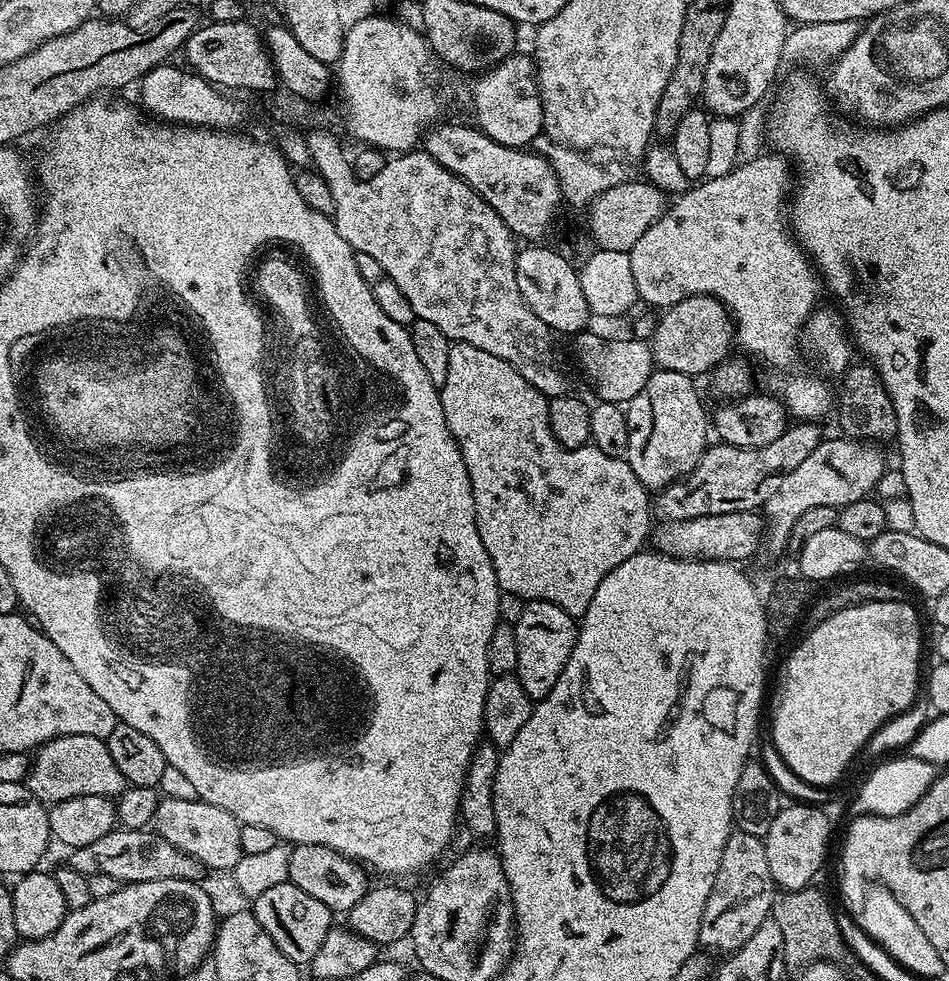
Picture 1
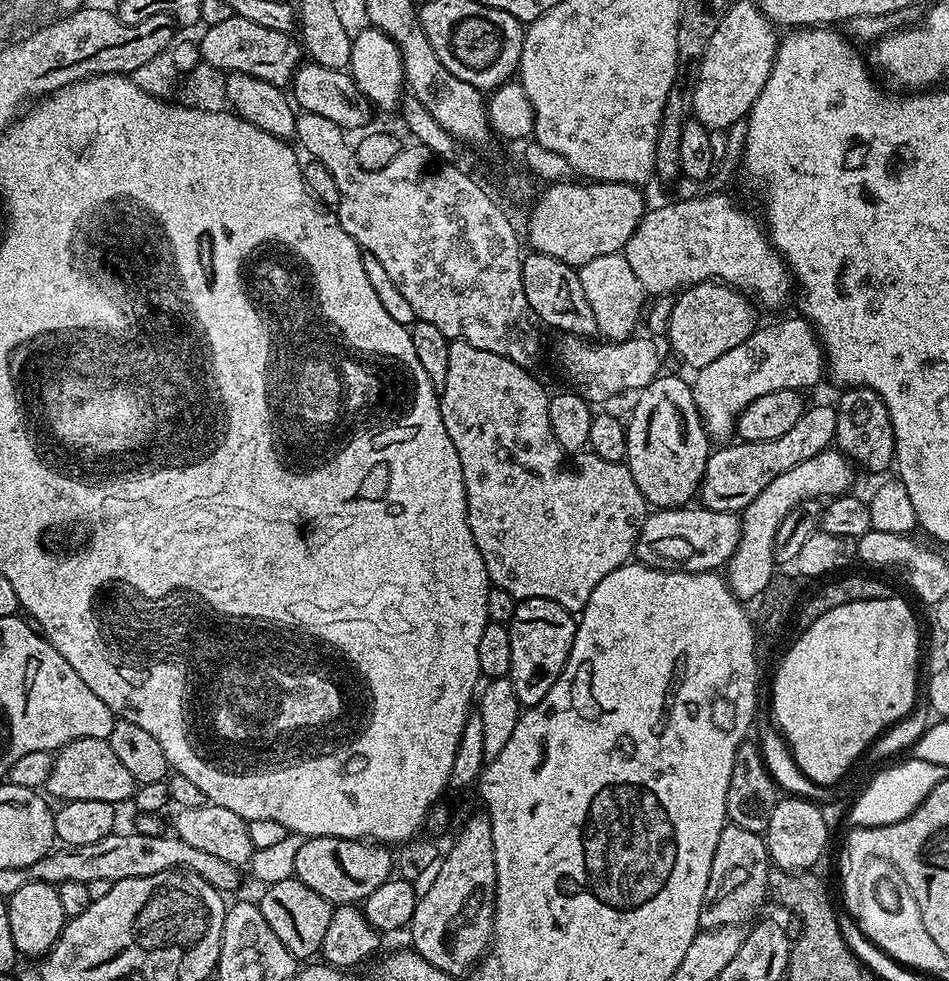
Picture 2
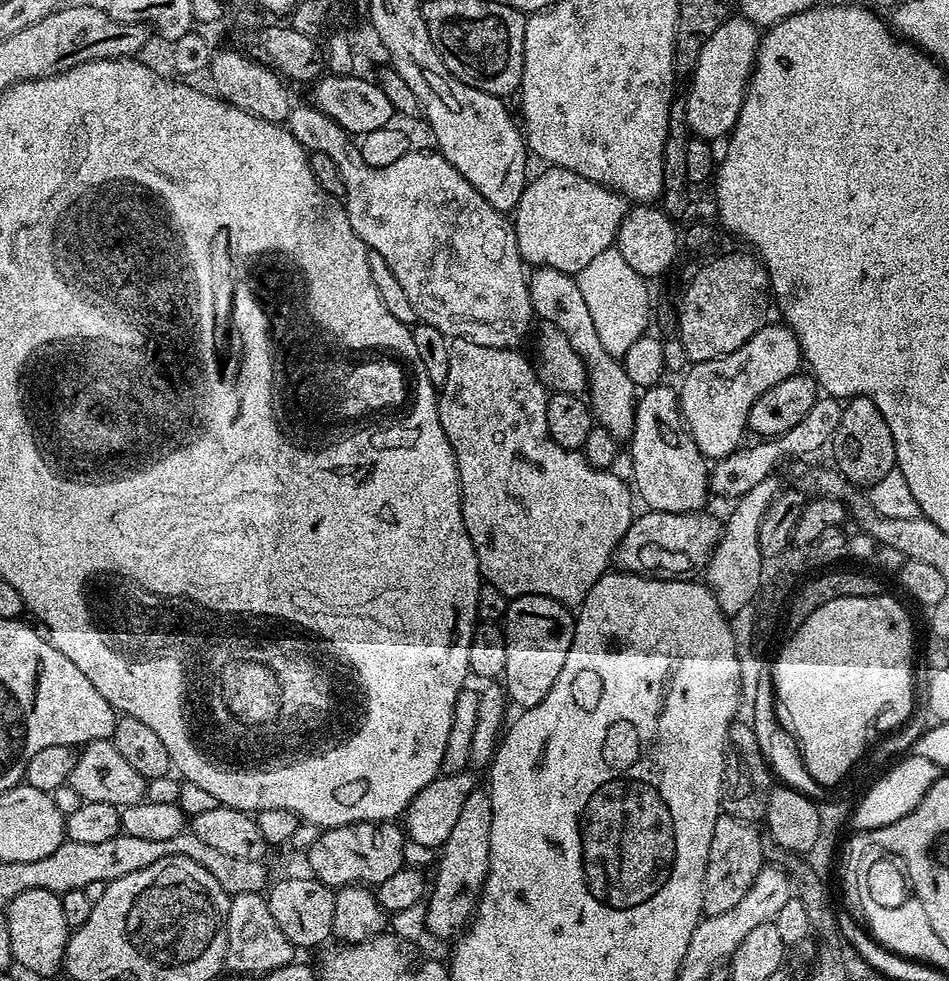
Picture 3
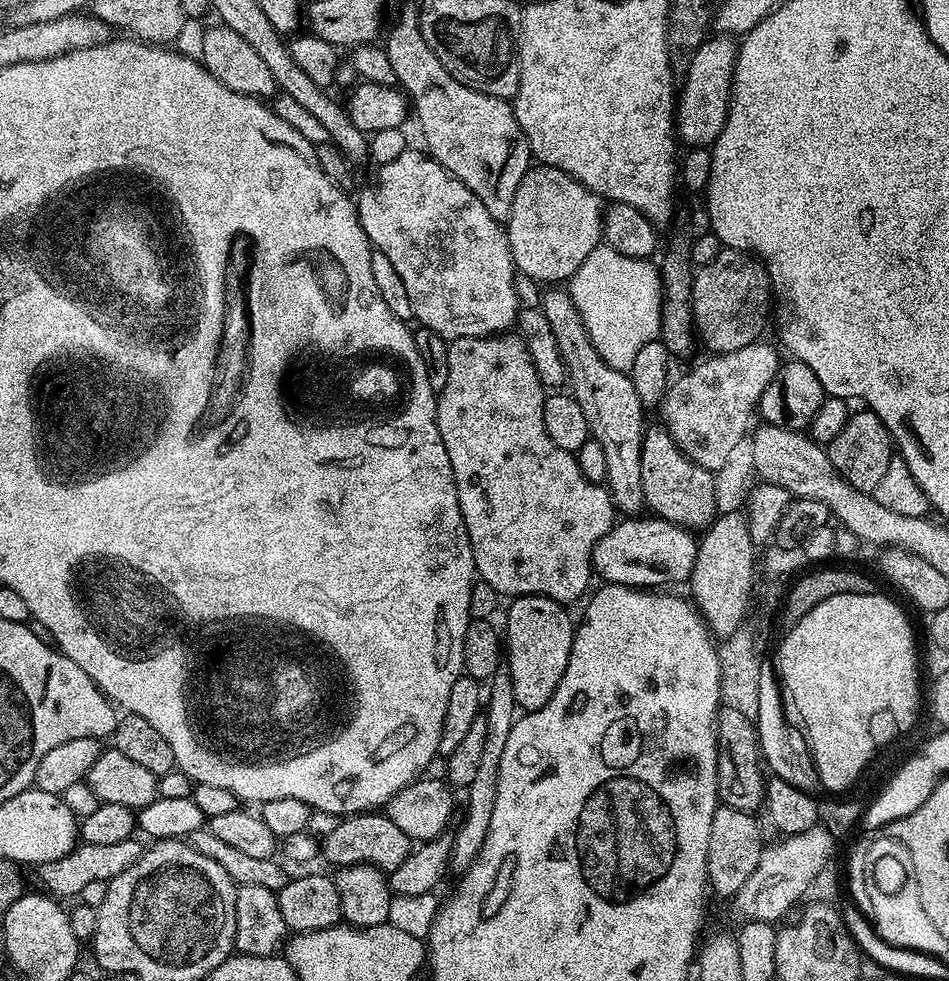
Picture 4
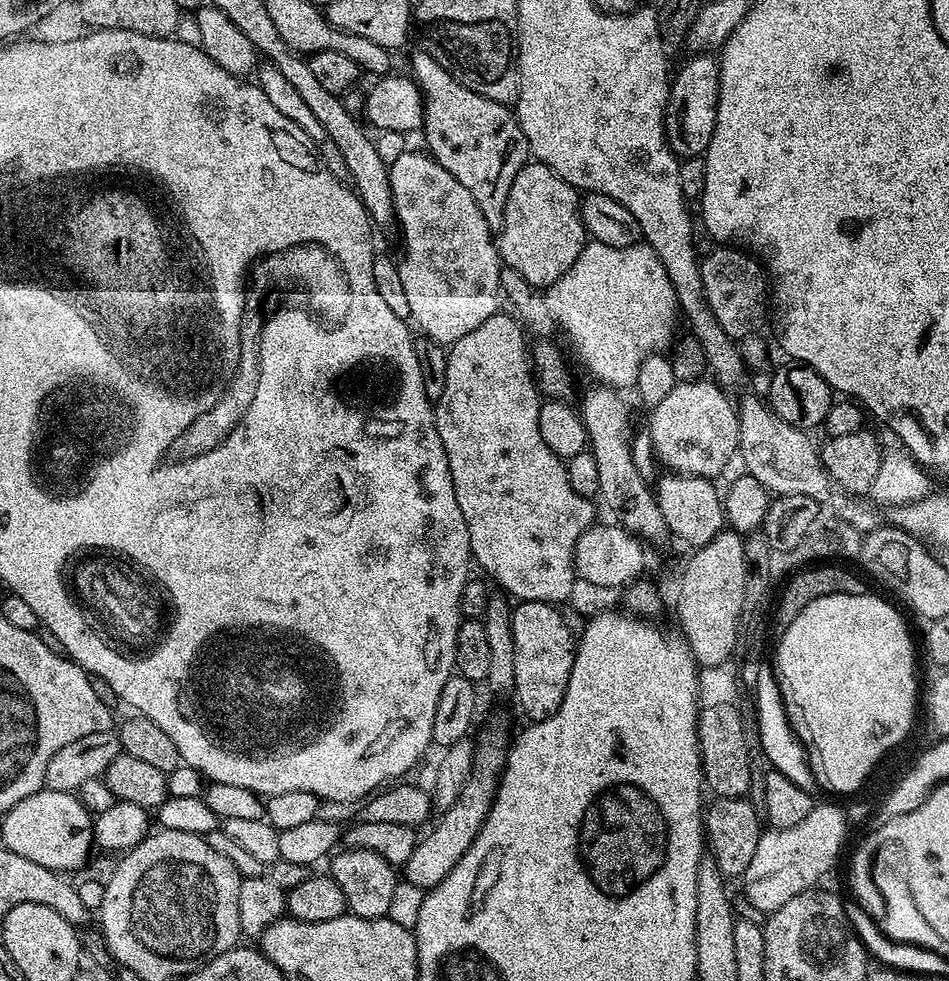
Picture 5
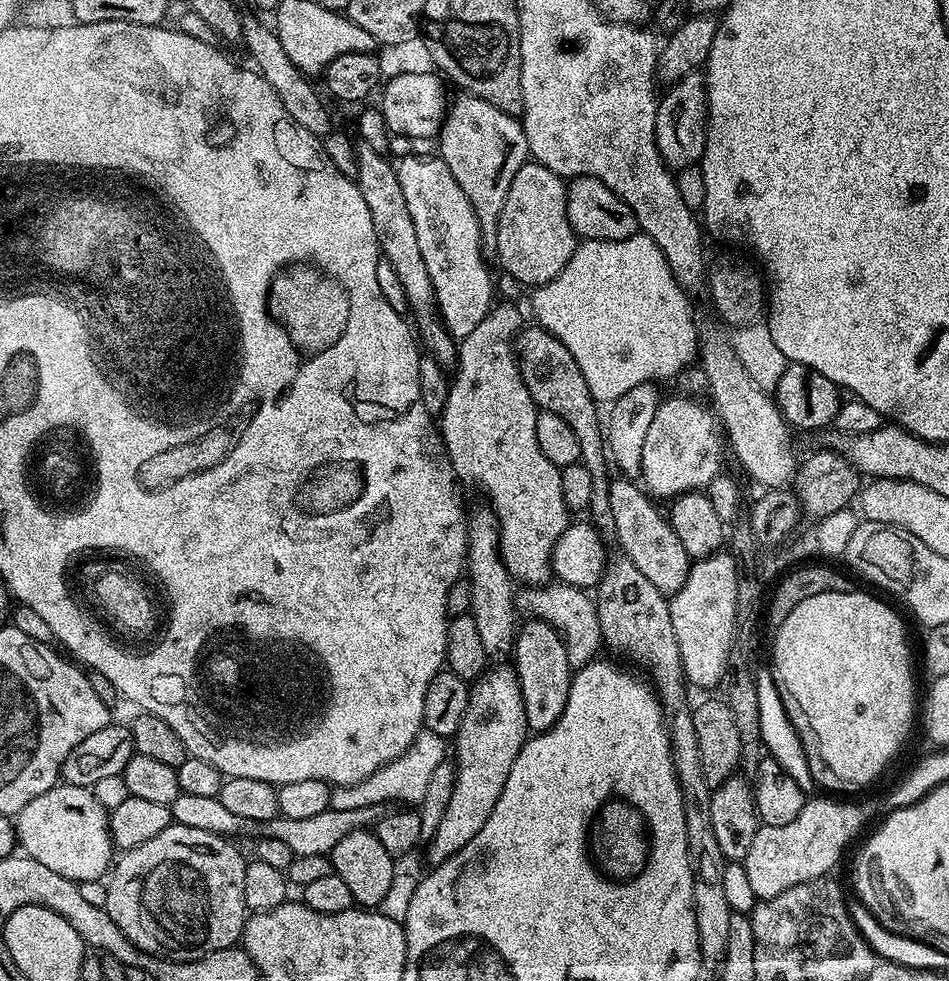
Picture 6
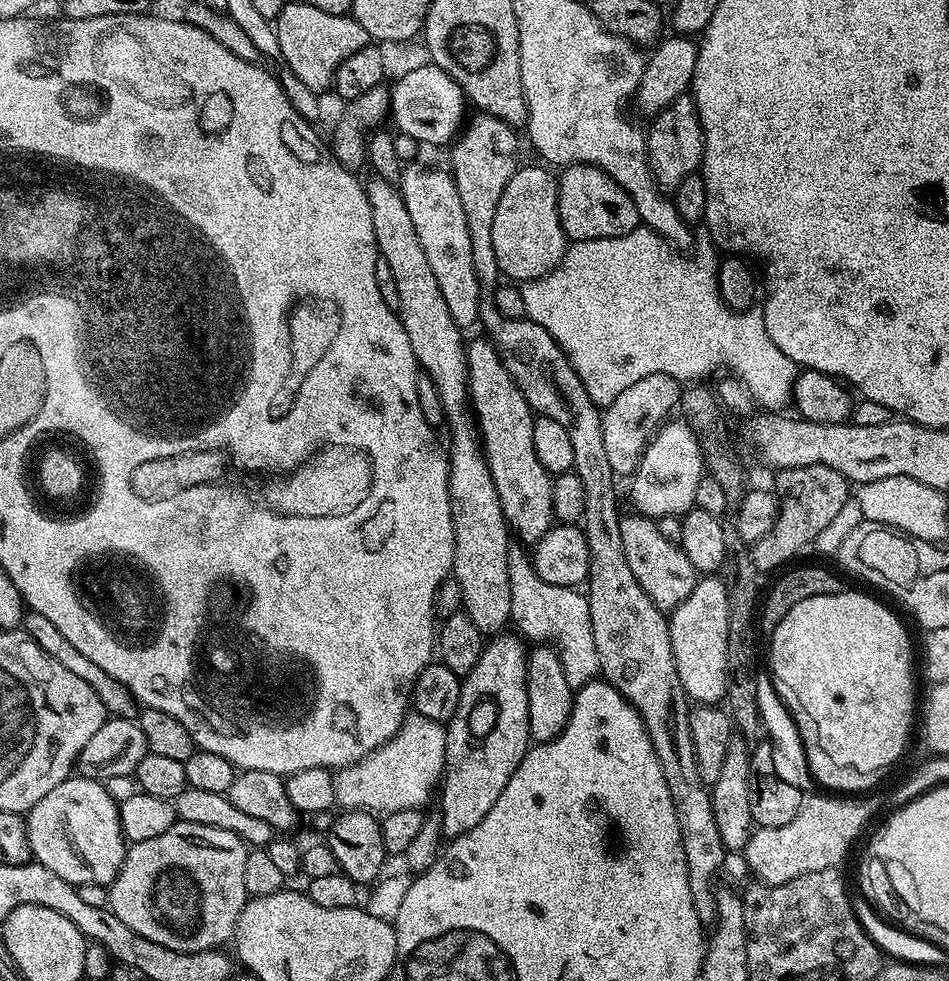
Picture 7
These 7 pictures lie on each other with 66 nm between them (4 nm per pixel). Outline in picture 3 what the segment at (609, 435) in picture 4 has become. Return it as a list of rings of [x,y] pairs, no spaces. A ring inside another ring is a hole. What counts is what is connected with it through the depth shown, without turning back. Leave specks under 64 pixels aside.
[[[536,268],[533,273],[528,276],[528,293],[533,313],[541,321],[558,326],[566,334],[570,346],[581,356],[587,372],[586,399],[595,423],[610,430],[617,442],[627,441],[634,430],[638,387],[624,369],[623,363],[609,354],[606,346],[602,346],[598,330],[590,318],[590,310],[582,299],[582,290],[576,276],[553,268]]]

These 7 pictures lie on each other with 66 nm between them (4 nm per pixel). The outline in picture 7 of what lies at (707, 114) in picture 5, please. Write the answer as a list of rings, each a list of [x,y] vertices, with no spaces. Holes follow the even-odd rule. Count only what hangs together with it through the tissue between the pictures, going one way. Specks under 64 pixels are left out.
[[[688,94],[674,98],[666,110],[651,117],[649,124],[652,125],[647,125],[646,139],[652,176],[661,189],[674,190],[684,176],[697,171],[704,163],[704,131],[696,113],[696,104]]]

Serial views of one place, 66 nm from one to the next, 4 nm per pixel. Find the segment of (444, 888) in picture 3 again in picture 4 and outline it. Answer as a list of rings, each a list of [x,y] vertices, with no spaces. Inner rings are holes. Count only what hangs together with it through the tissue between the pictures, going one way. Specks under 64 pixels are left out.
[[[502,666],[492,675],[490,687],[486,692],[486,711],[483,713],[484,721],[488,723],[486,730],[486,746],[482,750],[482,764],[478,766],[478,775],[474,782],[466,789],[468,801],[464,804],[464,821],[457,823],[452,836],[452,858],[450,861],[457,873],[467,872],[474,862],[478,850],[482,850],[482,842],[486,842],[486,834],[490,830],[490,814],[494,814],[494,798],[496,797],[496,769],[502,758],[502,750],[506,746],[506,738],[510,738],[510,730],[518,719],[518,705],[514,698],[514,686],[507,667]]]

